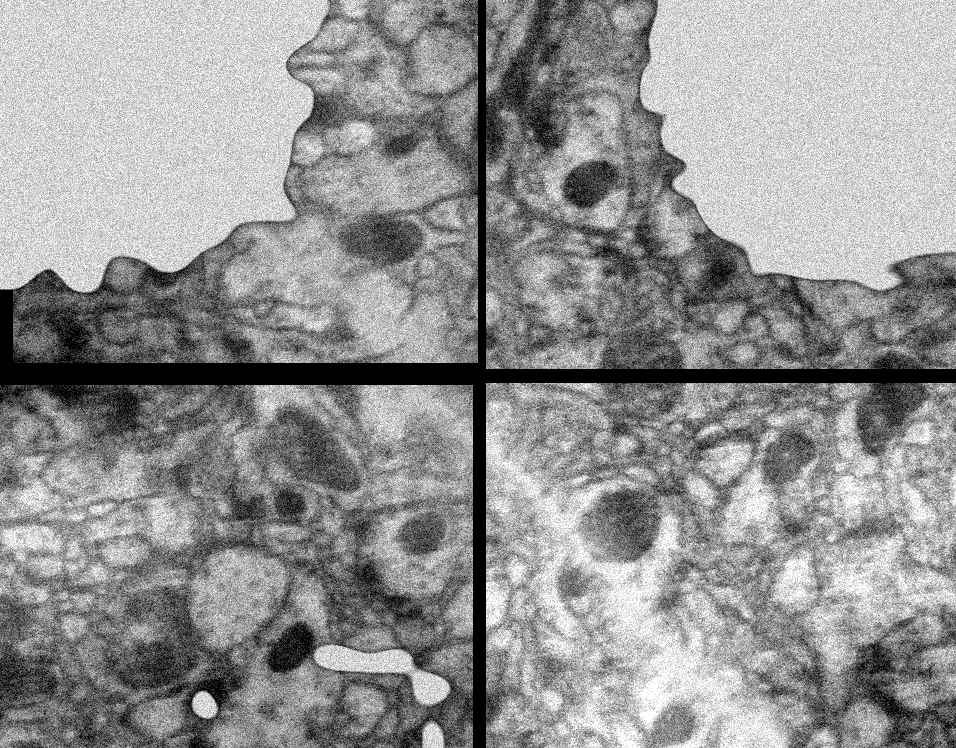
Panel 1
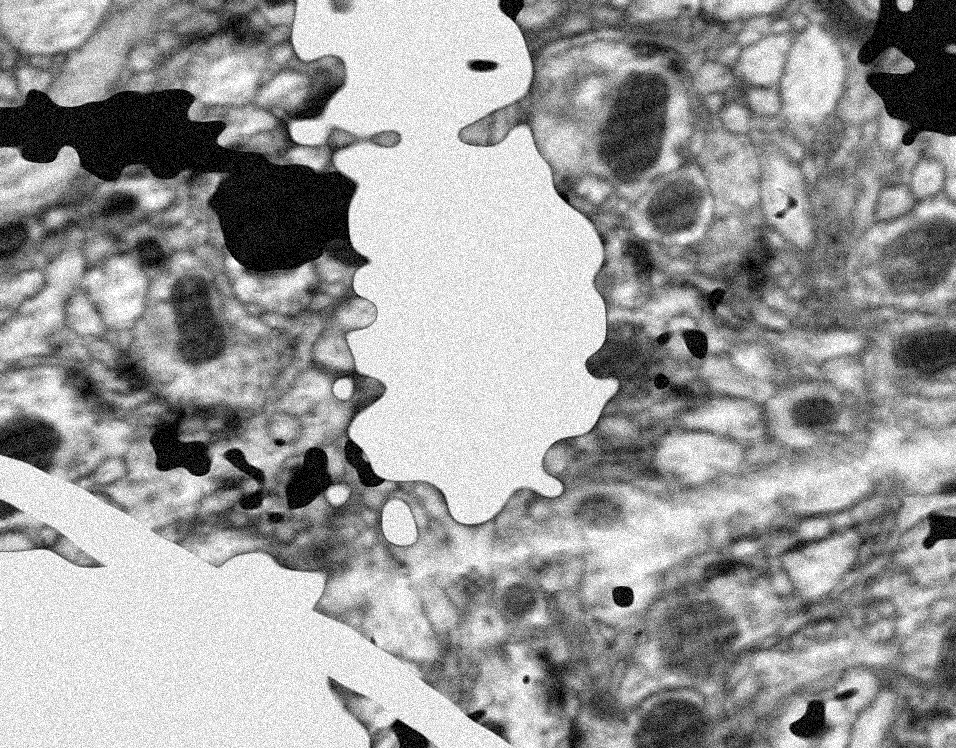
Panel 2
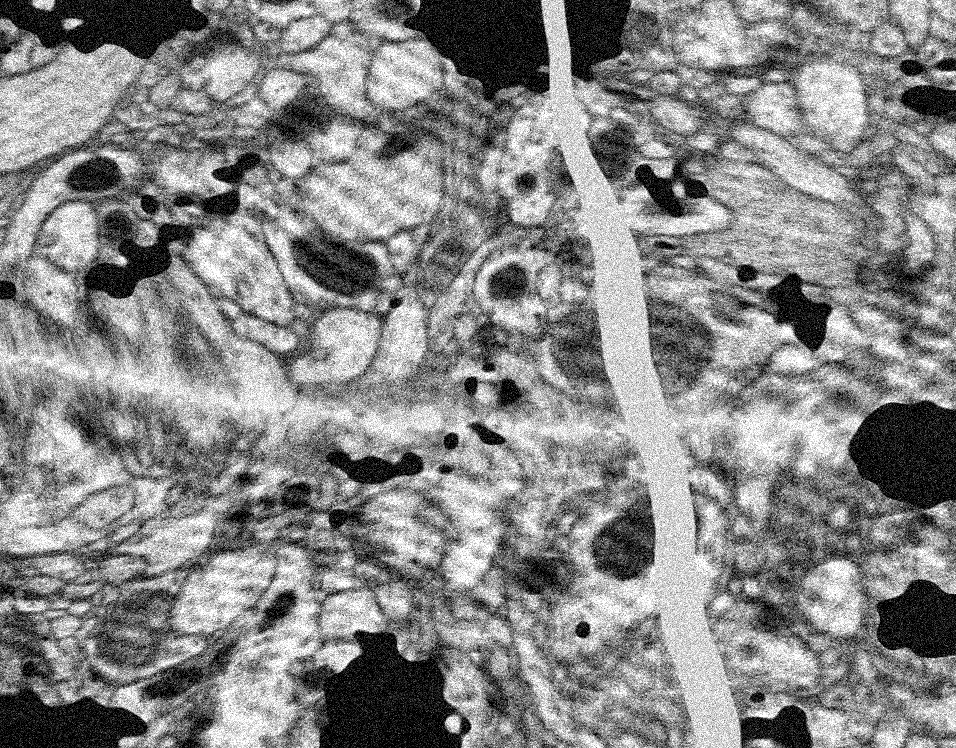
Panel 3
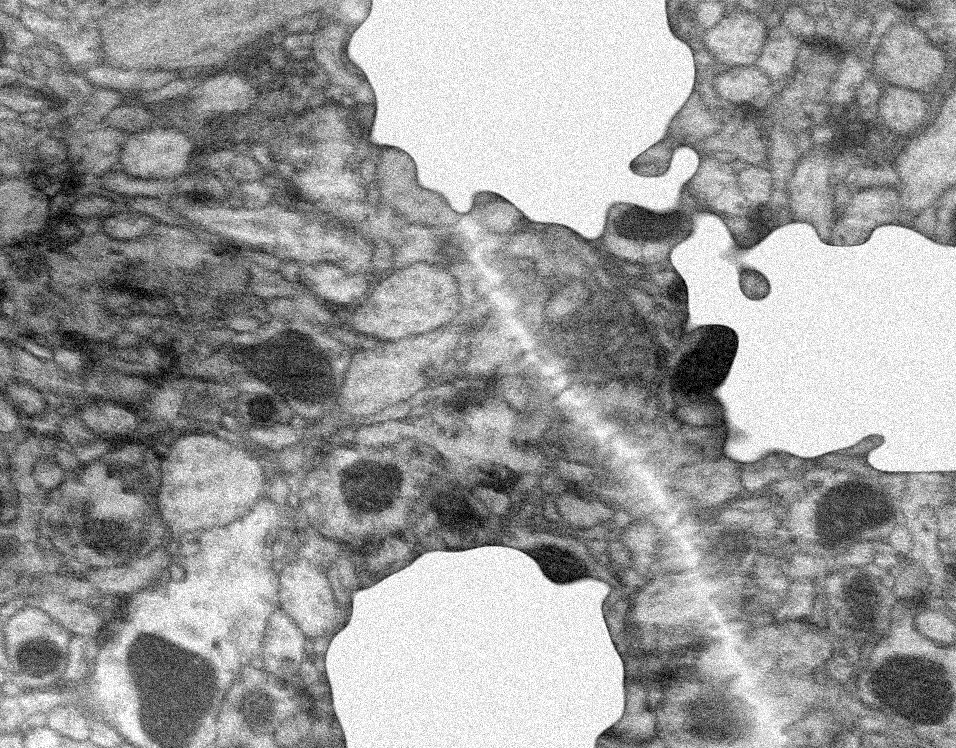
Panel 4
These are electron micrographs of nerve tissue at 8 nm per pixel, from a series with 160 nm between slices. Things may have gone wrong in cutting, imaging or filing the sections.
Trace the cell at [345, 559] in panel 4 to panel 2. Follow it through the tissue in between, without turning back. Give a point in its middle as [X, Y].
[442, 613]

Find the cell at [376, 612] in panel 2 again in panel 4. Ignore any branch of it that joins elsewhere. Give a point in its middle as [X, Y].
[307, 596]

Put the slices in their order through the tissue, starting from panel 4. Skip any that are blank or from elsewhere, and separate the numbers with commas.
4, 1, 3, 2

